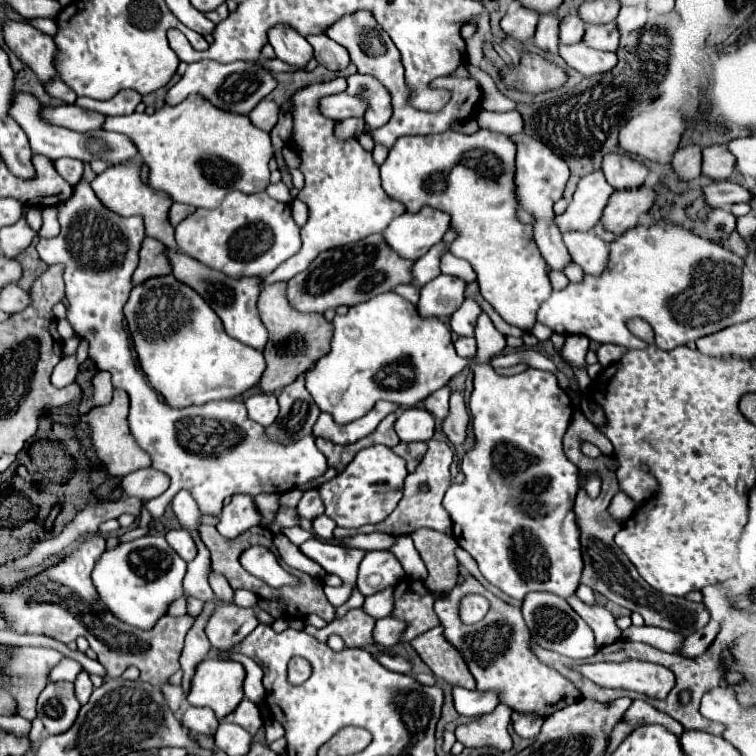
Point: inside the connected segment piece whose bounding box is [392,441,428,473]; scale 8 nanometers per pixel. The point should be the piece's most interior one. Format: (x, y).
(413, 452)

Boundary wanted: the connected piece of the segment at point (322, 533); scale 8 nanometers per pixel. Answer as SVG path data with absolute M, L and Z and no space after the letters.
M322 515L322 517L318 517L318 519L312 521L312 527L314 527L316 537L320 537L320 539L332 539L332 531L334 531L336 525L334 525L334 521L330 517Z

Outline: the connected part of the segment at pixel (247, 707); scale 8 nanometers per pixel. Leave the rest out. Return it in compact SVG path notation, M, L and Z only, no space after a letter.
M242 699L240 705L222 719L224 723L236 723L240 727L244 727L248 733L256 733L262 727L262 719L260 719L260 711L256 707L256 703L252 703L250 699Z

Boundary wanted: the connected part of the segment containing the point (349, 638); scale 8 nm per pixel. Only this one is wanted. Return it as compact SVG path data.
M358 607L358 609L350 609L342 619L334 619L322 629L306 625L304 631L314 635L318 641L326 641L328 635L338 633L344 639L346 647L368 647L368 645L374 645L374 639L372 639L374 625L376 625L376 619L370 617L362 607Z

